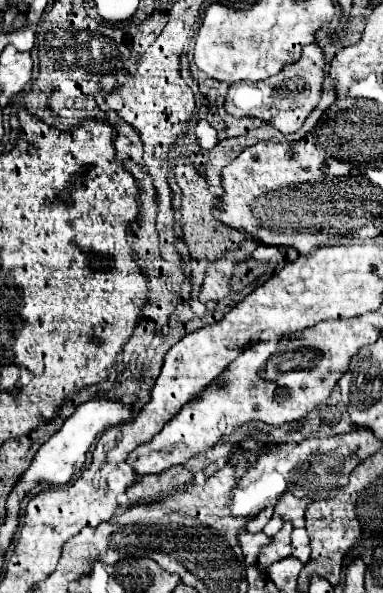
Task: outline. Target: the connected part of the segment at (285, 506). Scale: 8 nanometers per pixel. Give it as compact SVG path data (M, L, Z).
M282 493L280 501L274 507L274 515L268 521L268 525L262 529L264 535L274 535L280 531L280 525L284 525L284 521L292 521L294 527L304 527L304 511L306 511L308 501L296 497L294 493Z

